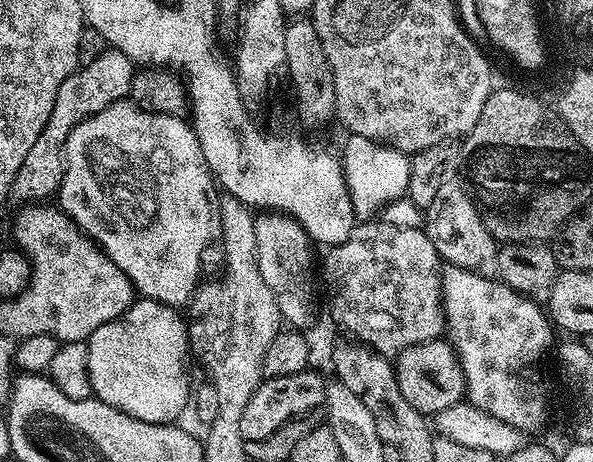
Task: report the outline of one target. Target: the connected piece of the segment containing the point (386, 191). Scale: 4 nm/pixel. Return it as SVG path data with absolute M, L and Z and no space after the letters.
M349 135L341 152L342 167L354 214L361 219L376 216L386 205L404 196L410 179L410 158L404 152L375 143L369 138Z

